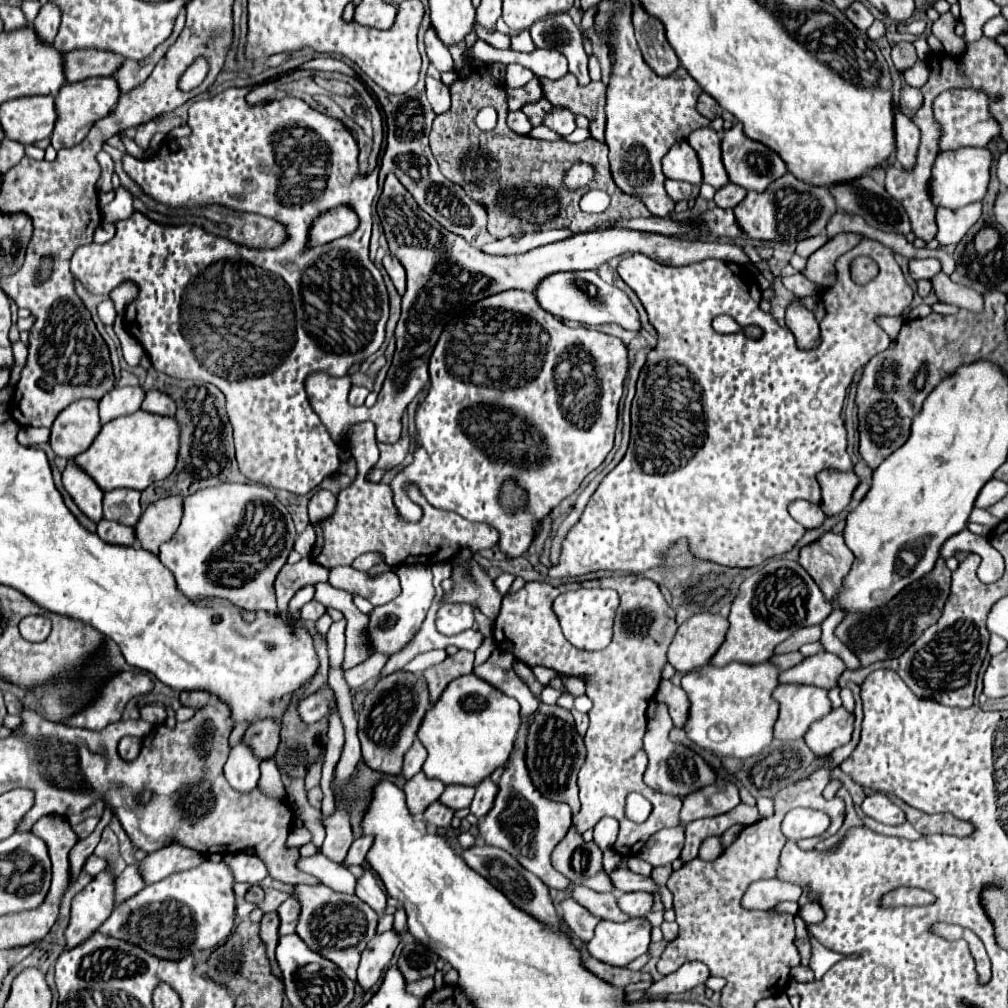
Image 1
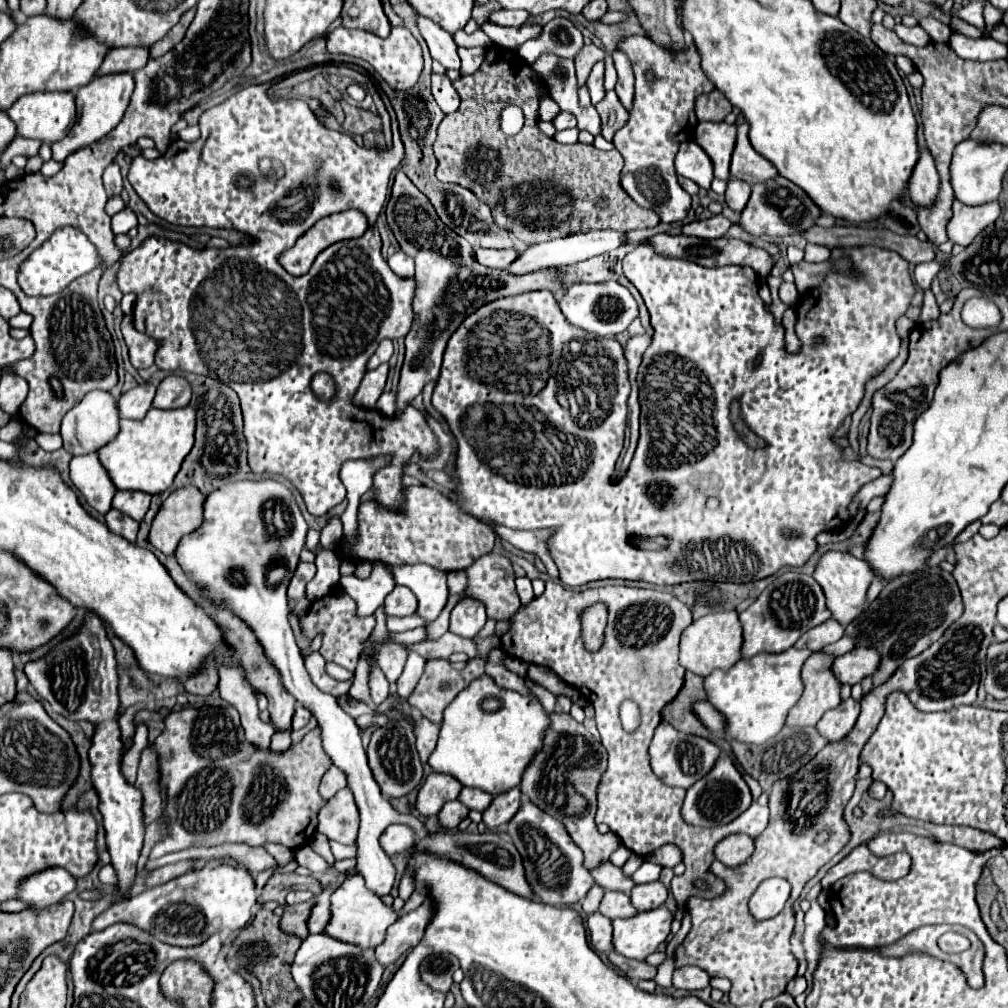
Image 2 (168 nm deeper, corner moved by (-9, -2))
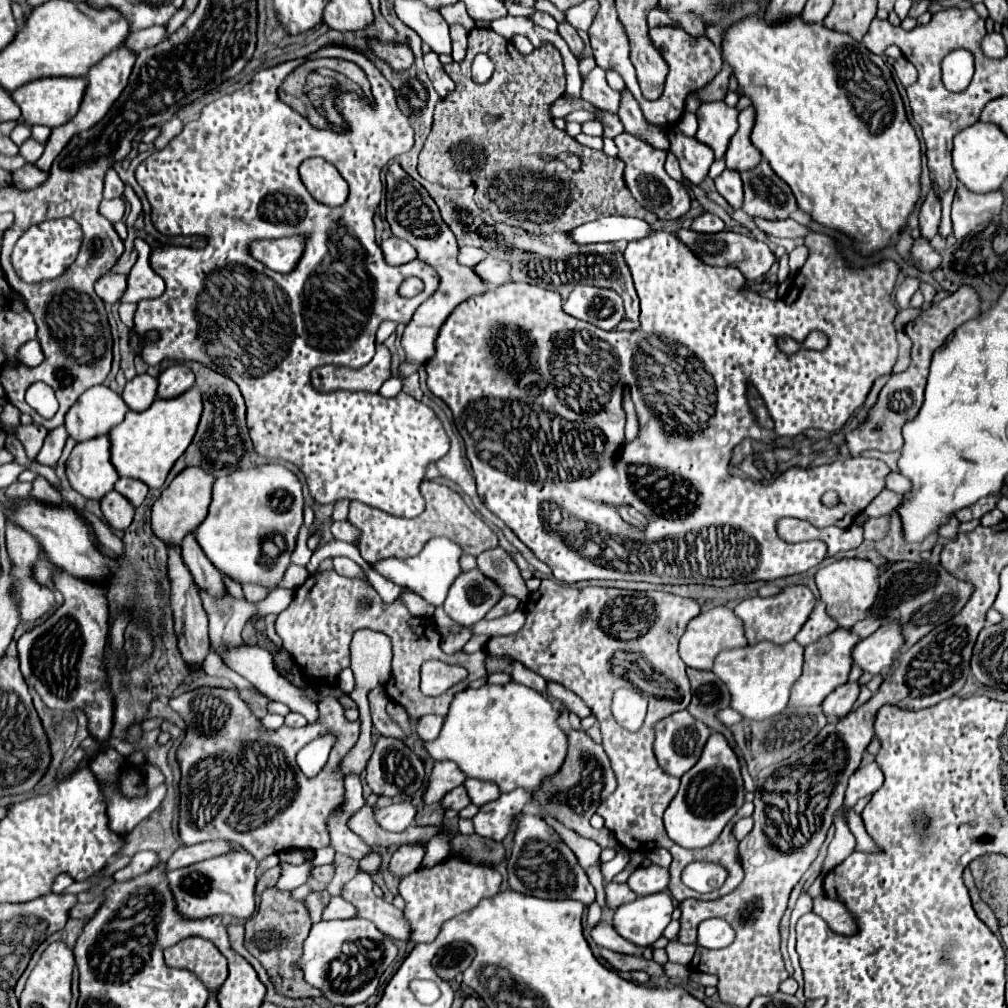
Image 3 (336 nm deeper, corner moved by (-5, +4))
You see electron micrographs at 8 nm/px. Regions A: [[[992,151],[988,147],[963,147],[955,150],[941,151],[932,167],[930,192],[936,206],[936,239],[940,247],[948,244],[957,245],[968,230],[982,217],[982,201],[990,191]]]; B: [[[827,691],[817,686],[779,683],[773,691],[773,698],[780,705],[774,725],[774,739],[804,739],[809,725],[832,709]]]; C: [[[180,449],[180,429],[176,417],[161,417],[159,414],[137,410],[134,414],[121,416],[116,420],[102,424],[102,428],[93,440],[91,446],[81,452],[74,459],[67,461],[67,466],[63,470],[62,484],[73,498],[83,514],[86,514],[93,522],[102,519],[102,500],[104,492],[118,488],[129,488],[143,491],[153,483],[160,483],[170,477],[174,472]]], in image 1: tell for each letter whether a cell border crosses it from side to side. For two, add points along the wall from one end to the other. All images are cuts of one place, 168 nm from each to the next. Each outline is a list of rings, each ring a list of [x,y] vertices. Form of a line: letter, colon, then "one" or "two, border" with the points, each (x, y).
A: two, border (981, 201), (972, 201), (956, 209), (943, 206), (936, 207)
B: one
C: two, border (74, 459), (73, 461), (93, 480), (103, 493)

